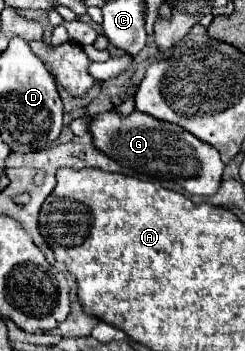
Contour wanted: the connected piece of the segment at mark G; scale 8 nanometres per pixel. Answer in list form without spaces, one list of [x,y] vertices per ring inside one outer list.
[[[107,110],[89,116],[89,134],[93,138],[93,146],[99,152],[109,154],[109,158],[121,166],[157,180],[177,182],[193,196],[211,196],[221,186],[225,166],[219,152],[177,124],[157,120],[139,110],[133,110],[127,116],[117,110]]]

